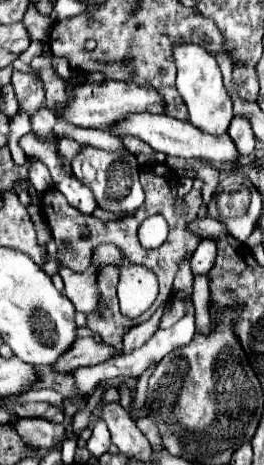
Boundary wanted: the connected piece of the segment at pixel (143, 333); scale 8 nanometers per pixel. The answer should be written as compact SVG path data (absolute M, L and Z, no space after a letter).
M163 305L153 313L153 317L149 321L143 321L135 327L131 327L125 335L123 335L123 353L129 353L137 347L141 347L145 341L149 341L149 337L159 329L159 321L161 321L161 315L163 315Z

